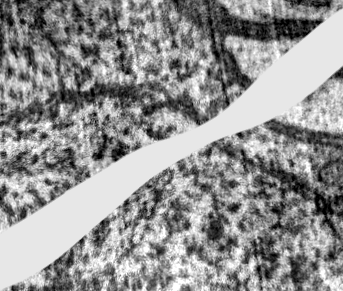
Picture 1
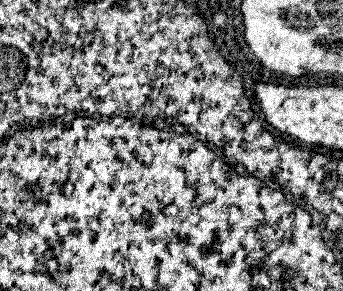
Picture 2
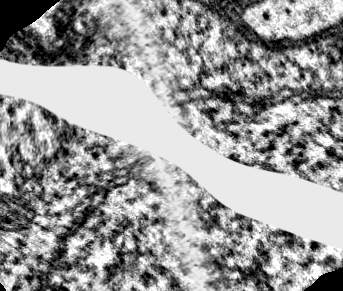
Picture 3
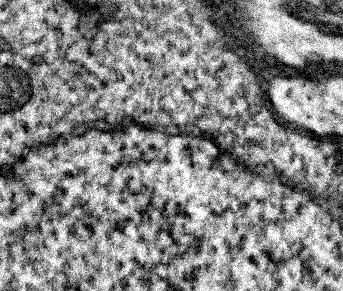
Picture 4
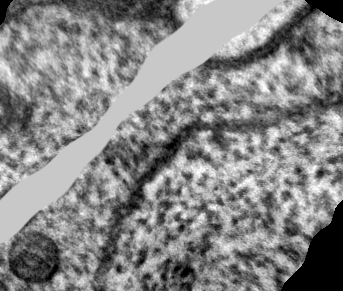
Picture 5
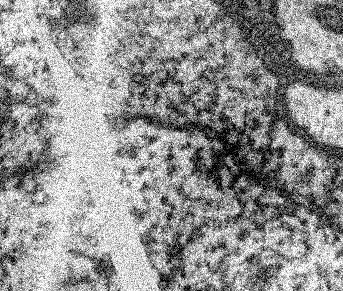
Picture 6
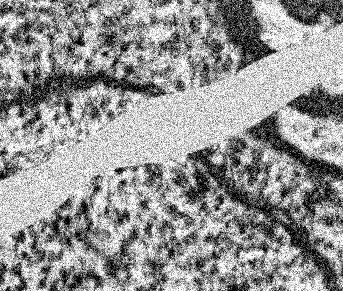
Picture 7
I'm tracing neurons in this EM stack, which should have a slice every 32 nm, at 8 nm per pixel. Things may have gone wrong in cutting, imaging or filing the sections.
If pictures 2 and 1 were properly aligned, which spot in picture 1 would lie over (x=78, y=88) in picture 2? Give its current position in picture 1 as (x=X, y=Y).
(x=56, y=65)

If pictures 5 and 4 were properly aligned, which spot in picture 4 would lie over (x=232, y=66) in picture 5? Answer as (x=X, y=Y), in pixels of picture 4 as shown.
(x=281, y=122)

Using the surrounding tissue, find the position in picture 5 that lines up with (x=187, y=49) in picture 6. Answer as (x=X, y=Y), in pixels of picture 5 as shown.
(x=90, y=67)

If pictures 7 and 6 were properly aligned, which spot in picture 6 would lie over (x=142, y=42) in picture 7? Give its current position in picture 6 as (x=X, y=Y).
(x=177, y=76)

